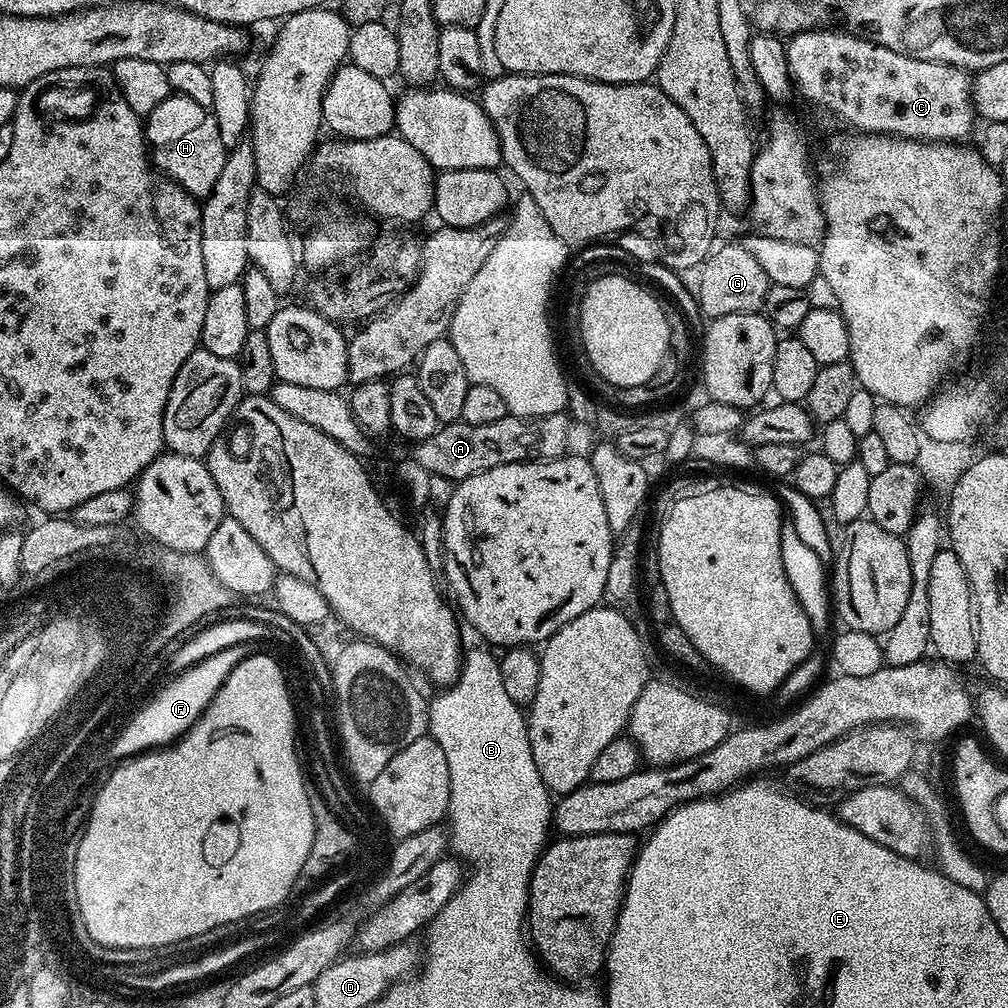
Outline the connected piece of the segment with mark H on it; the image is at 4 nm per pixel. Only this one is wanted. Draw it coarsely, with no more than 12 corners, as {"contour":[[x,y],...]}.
{"contour":[[179,94],[146,118],[157,172],[197,198],[228,149],[211,111]]}

